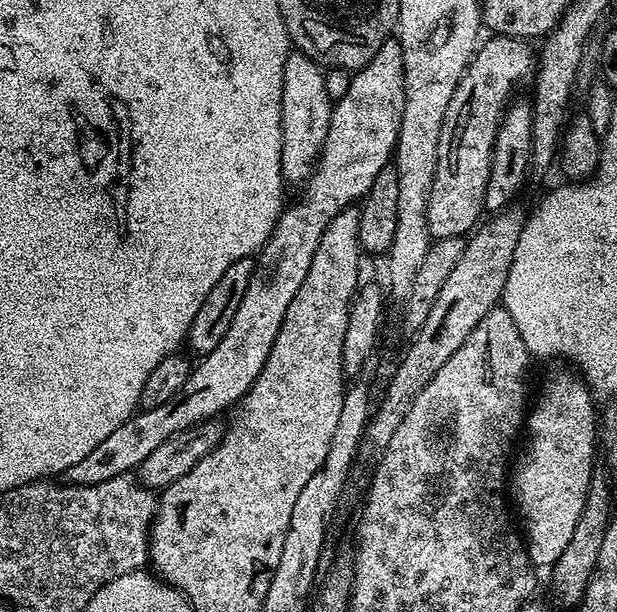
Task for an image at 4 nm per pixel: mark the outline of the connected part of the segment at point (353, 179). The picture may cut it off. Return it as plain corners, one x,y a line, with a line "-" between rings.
390,38
382,42
382,48
370,58
365,68
359,69
353,75
350,88
342,98
332,105
332,117
330,118
330,130
326,134
326,142
320,151
320,159
316,161
312,175
303,185
304,193
300,196
297,204
289,203
281,211
278,222
255,257
252,273
250,274
250,286
246,286
246,295
242,303
238,305
238,311
234,313
234,319
226,329
226,338
214,346
209,356
203,357
193,367
192,373
182,382
182,390
170,398
170,402
162,402
162,406
154,406
137,411
129,420
122,422
114,434
109,434
99,446
94,446
82,462
70,466
62,473
63,479
69,484
81,484
82,486
94,486
98,482
110,482
110,478
127,476
135,473
142,462
162,442
166,442
176,432
185,432
187,428
195,428
204,420
219,417
228,407
239,405
240,401
248,393
250,386
258,378
262,366
266,364
266,358
274,344
274,338
278,336
278,330
286,318
286,310
290,302
294,302
294,294
298,286
302,286
302,278
306,278
306,270
310,270
310,262
314,258
314,250
318,250
318,242
326,230
326,226
343,208
351,208
357,202
363,201
364,195
374,186
374,178
386,167
389,167
396,151
398,142
398,130
402,126
402,110
404,109
404,63
402,62
402,46
399,39

